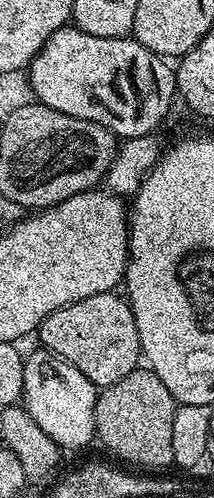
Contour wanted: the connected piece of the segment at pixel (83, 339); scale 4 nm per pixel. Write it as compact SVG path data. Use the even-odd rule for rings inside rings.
M119 293L99 294L98 296L86 296L86 300L78 300L69 306L58 308L50 316L44 318L38 331L39 345L45 350L52 351L62 360L66 360L82 376L91 380L97 388L103 388L122 380L122 376L130 376L141 365L140 337L138 336L138 324L134 320L134 312L131 306Z

